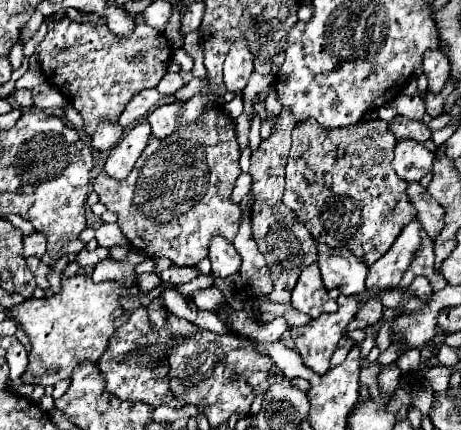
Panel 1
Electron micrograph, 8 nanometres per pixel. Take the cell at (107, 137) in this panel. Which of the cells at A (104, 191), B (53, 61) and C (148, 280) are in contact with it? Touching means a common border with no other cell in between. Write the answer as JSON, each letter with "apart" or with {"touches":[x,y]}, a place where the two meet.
{"A":"apart","B":{"touches":[100,122]},"C":"apart"}

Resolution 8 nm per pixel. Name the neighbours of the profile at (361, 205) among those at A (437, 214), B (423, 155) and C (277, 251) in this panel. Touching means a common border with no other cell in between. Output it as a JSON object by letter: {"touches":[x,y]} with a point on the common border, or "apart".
{"A":{"touches":[410,201]},"B":{"touches":[393,167]},"C":{"touches":[284,188]}}

